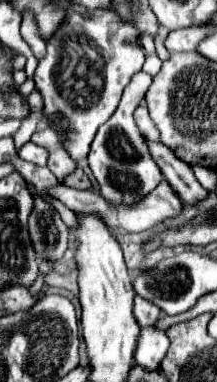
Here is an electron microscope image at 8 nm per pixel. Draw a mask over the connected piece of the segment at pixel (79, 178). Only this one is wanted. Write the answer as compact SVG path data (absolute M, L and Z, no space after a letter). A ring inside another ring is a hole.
M77 167L71 175L67 175L63 183L65 183L67 187L75 187L75 189L89 189L89 187L91 187L91 181L87 179L87 175L83 173L81 167Z

